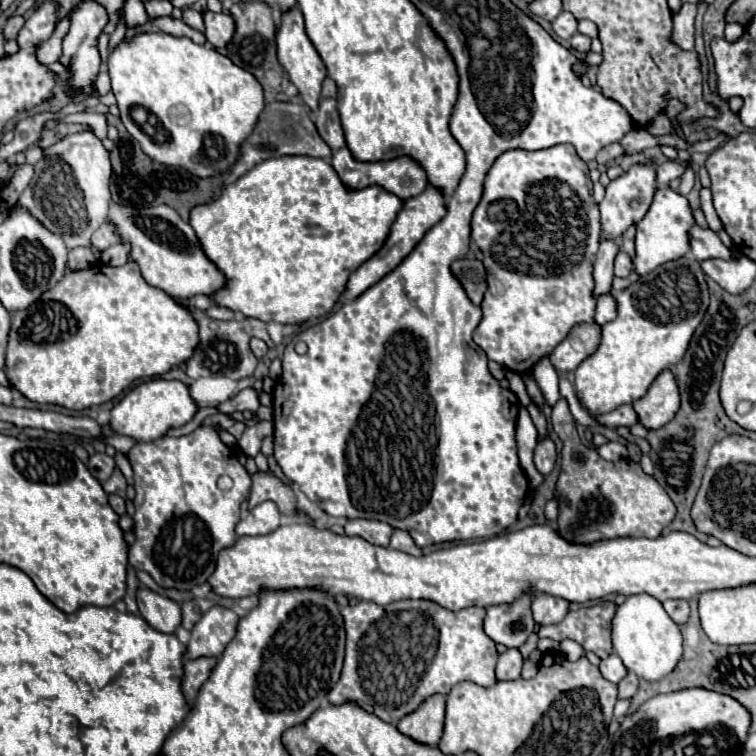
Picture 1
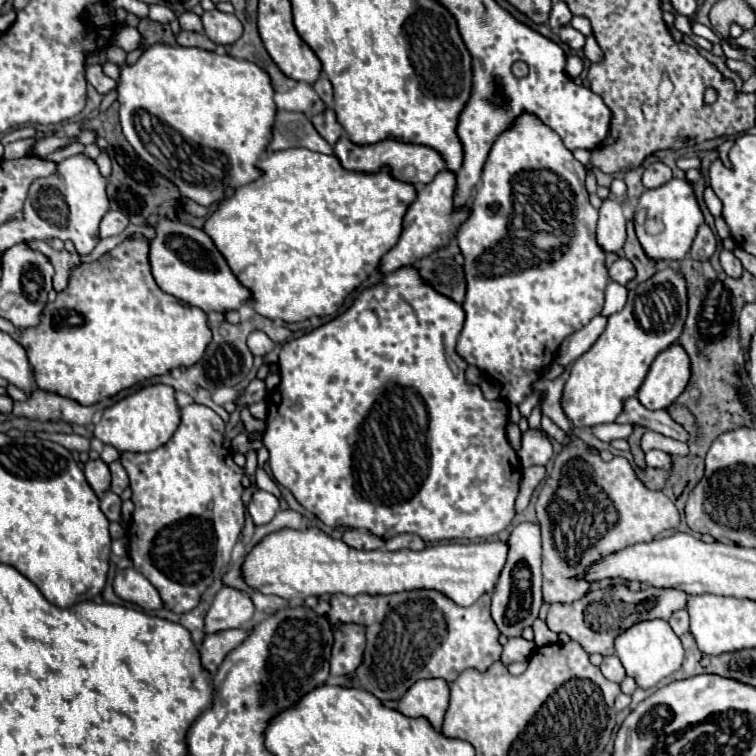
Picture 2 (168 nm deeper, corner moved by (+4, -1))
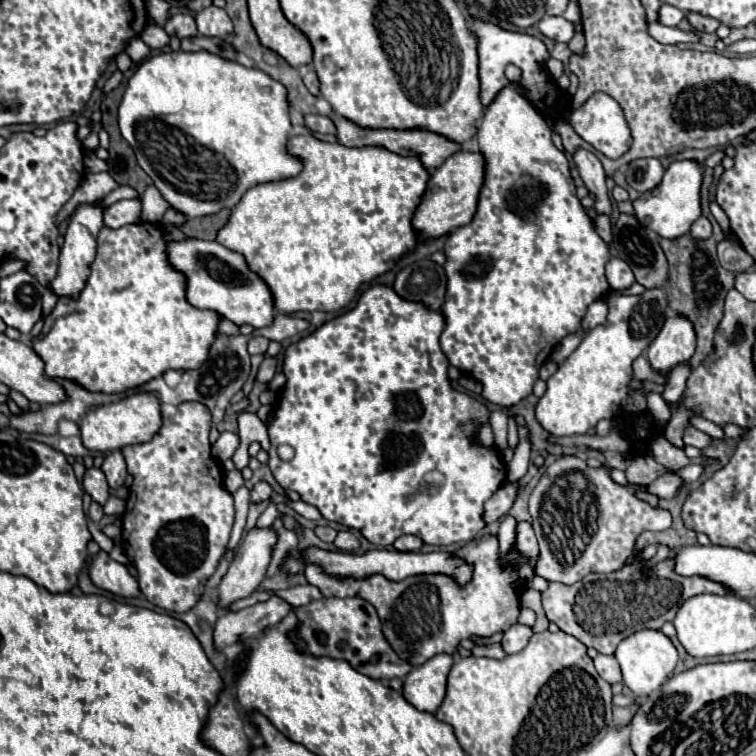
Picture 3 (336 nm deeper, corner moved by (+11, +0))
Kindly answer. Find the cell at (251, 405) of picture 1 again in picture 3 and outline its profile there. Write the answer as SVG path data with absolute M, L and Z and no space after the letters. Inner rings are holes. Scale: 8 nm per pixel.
M266 357L264 359L264 363L260 365L260 371L258 371L258 381L262 381L262 383L268 383L272 377L274 377L274 373L276 373L276 367L278 367L278 361L276 361L276 357Z

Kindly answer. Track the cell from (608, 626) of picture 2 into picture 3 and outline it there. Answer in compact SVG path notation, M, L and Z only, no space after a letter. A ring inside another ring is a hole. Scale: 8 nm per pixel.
M640 553L630 561L624 563L618 571L612 573L588 573L584 579L564 585L564 583L552 583L542 593L542 607L546 611L546 617L556 623L564 633L576 637L586 647L594 647L598 653L614 655L616 645L626 639L628 635L642 629L660 629L666 621L672 621L680 605L700 593L716 593L716 595L728 595L730 589L718 581L692 575L682 577L674 571L674 555L668 555L658 567L646 569L646 561L640 557ZM578 595L588 595L578 599L578 621L574 615L574 599Z

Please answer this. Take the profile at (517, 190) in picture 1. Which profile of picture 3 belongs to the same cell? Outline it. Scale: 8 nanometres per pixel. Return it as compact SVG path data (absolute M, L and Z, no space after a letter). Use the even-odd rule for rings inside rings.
M506 85L494 99L492 103L484 109L484 117L478 125L476 131L476 139L480 145L480 151L486 159L486 181L484 187L480 191L480 203L478 203L478 211L474 215L474 219L468 225L462 225L458 229L454 229L448 239L446 239L446 247L444 247L444 255L446 255L446 263L444 263L444 271L446 271L446 297L444 297L444 305L442 305L442 315L446 319L446 327L440 335L440 347L446 355L446 359L450 361L450 365L454 365L456 369L460 369L464 375L474 377L480 385L482 385L482 397L494 405L500 407L510 407L520 403L524 397L528 397L532 393L534 381L538 379L538 371L540 367L546 363L546 359L550 357L552 349L570 333L574 333L580 323L582 317L588 309L590 303L598 301L598 299L606 299L610 293L610 285L604 277L604 265L610 259L610 251L608 245L602 241L602 237L598 237L594 221L588 217L588 213L584 211L580 199L576 197L576 187L574 181L570 177L570 169L568 169L568 159L564 157L564 153L560 149L554 147L552 139L552 129L546 123L546 119L542 117L542 113L524 97L520 95L514 87Z

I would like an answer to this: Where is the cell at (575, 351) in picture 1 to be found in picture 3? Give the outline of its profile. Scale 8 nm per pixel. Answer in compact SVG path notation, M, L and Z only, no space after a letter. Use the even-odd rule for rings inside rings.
M604 299L594 301L594 303L588 307L588 311L586 311L586 317L584 317L584 321L582 321L582 329L588 331L588 329L592 329L592 327L602 325L602 323L606 321L606 315L608 315L608 305L606 305L606 301L604 301Z

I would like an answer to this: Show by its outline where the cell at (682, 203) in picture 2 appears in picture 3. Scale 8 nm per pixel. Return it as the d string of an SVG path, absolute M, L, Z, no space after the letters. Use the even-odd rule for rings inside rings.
M682 159L670 163L670 167L664 171L662 183L644 193L638 201L634 201L634 209L638 219L650 221L650 227L662 235L662 237L680 237L690 231L690 225L702 215L700 209L700 187L702 187L702 165L694 159Z

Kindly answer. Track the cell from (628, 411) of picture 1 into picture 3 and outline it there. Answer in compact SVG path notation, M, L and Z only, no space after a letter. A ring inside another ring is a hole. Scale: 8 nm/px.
M688 427L686 433L684 433L684 443L686 445L692 445L692 447L698 447L698 449L704 449L706 445L712 445L712 441L714 439L710 435L698 431L696 427Z

